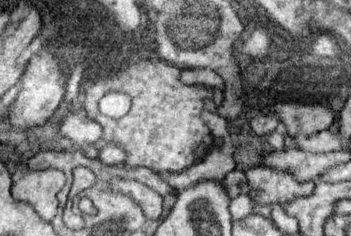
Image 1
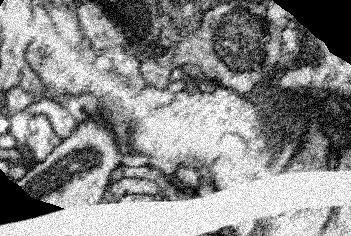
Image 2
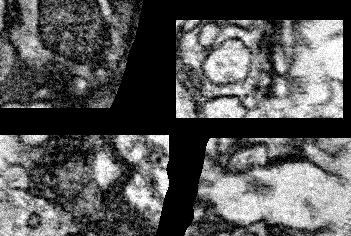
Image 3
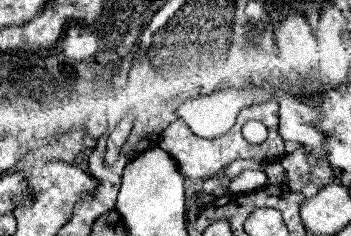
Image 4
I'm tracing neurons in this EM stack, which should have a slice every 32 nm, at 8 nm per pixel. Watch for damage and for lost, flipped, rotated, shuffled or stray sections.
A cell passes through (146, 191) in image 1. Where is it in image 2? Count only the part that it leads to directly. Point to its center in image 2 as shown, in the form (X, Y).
(128, 186)

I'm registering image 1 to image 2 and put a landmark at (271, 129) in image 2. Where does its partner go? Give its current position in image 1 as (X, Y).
(106, 62)

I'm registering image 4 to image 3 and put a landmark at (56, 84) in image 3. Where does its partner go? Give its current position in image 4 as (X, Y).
(258, 35)

